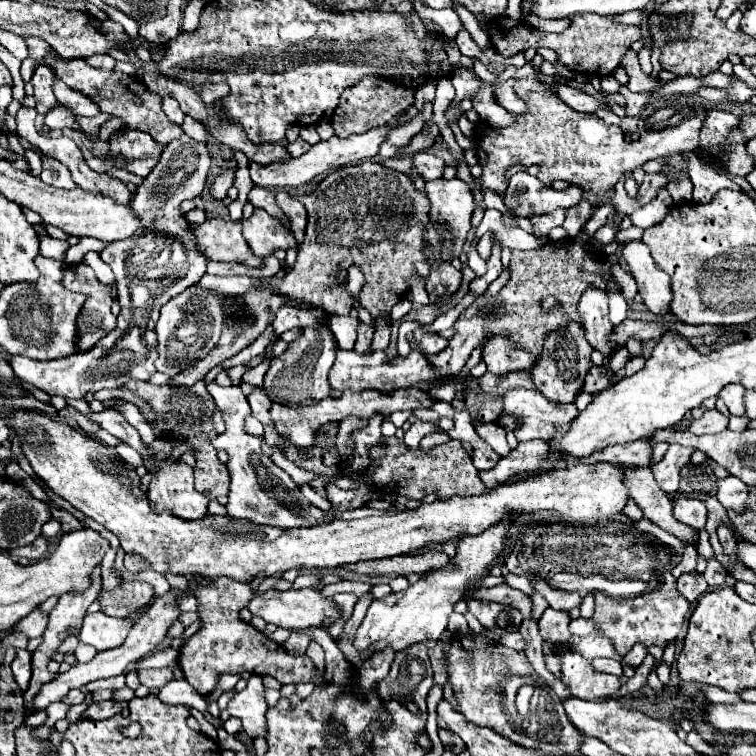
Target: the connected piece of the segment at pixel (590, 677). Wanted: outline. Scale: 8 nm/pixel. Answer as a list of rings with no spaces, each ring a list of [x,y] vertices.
[[[555,647],[555,653],[561,657],[561,681],[569,687],[573,697],[599,701],[621,687],[619,677],[593,669],[591,661],[583,659],[571,647]]]

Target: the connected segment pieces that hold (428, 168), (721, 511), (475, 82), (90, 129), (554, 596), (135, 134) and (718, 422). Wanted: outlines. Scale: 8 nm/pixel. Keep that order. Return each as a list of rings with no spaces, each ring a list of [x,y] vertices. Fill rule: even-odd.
[[[421,151],[421,153],[415,153],[411,157],[413,161],[413,167],[409,171],[405,171],[405,175],[415,181],[417,177],[421,177],[423,181],[429,181],[429,179],[437,179],[441,177],[443,169],[445,169],[445,163],[437,157],[431,157],[431,153],[427,151]]]
[[[709,496],[705,501],[705,505],[708,510],[708,519],[705,529],[709,534],[709,541],[713,551],[715,551],[715,559],[717,559],[719,563],[727,565],[727,557],[725,557],[721,543],[719,543],[719,539],[717,539],[716,531],[718,526],[726,524],[727,526],[732,526],[733,534],[738,534],[738,540],[741,540],[742,538],[729,519],[726,509],[719,503],[715,496]]]
[[[461,69],[461,71],[457,71],[455,73],[455,77],[451,77],[451,83],[453,83],[453,87],[457,89],[457,97],[453,99],[450,106],[456,106],[465,95],[473,95],[473,93],[477,93],[479,91],[479,85],[483,83],[479,77],[477,77],[477,73],[473,71],[465,71],[465,69]]]
[[[99,113],[94,117],[83,117],[77,115],[77,120],[81,125],[81,128],[89,135],[98,134],[100,126],[111,118],[111,115],[105,113]]]
[[[533,579],[531,585],[537,593],[541,593],[545,597],[549,607],[553,607],[557,611],[571,611],[573,607],[581,605],[579,593],[569,593],[569,591],[563,591],[563,589],[555,589],[555,587],[549,587],[545,581],[537,581],[537,579]]]
[[[123,131],[111,139],[111,155],[123,155],[127,161],[137,157],[155,157],[161,153],[161,145],[153,143],[149,133],[141,131]]]
[[[711,409],[711,411],[705,411],[699,419],[693,419],[689,423],[689,431],[693,435],[713,435],[727,429],[727,423],[729,419],[725,415],[721,415],[717,409]]]

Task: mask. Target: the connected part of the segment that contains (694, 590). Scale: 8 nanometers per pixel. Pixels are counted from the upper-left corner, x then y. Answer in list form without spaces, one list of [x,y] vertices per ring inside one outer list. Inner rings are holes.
[[[687,573],[687,575],[681,575],[677,579],[677,587],[679,587],[679,593],[685,595],[691,603],[697,601],[709,587],[707,587],[707,581],[703,579],[703,575],[699,573]]]

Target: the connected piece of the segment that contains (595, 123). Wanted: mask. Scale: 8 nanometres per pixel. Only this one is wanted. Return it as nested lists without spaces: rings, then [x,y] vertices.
[[[537,75],[523,77],[515,83],[515,95],[527,103],[523,113],[511,113],[515,123],[503,129],[491,127],[485,121],[475,125],[477,159],[483,167],[479,177],[481,185],[495,193],[505,193],[505,171],[513,165],[539,165],[537,179],[551,187],[553,181],[565,179],[571,185],[581,185],[585,191],[601,197],[619,181],[623,171],[643,167],[657,157],[669,157],[675,153],[695,151],[699,131],[707,115],[705,101],[699,95],[677,95],[669,99],[653,99],[653,105],[643,109],[643,121],[639,121],[639,139],[625,141],[621,127],[607,125],[597,115],[585,115],[565,105],[553,87],[543,83]]]

